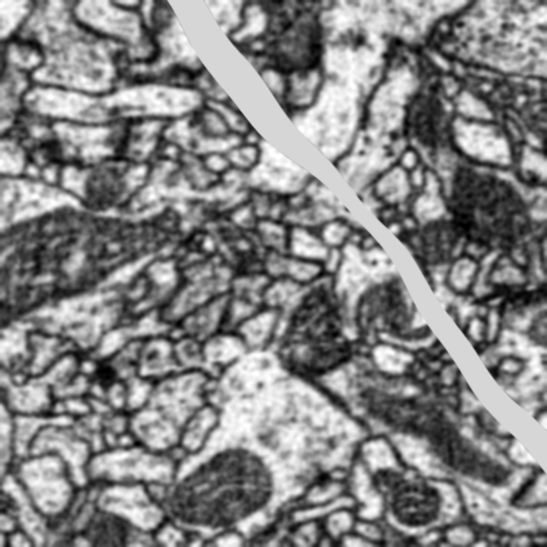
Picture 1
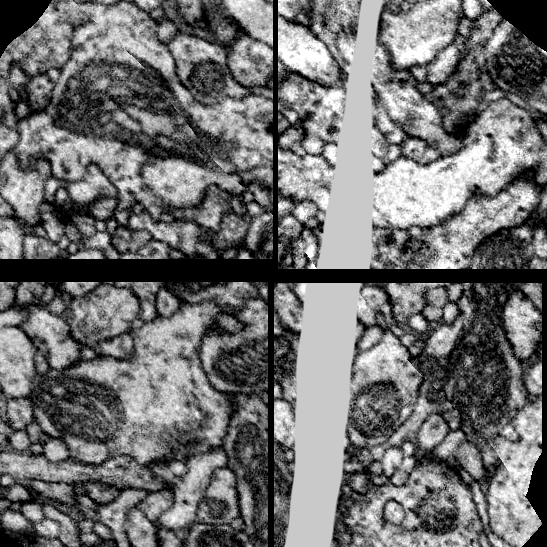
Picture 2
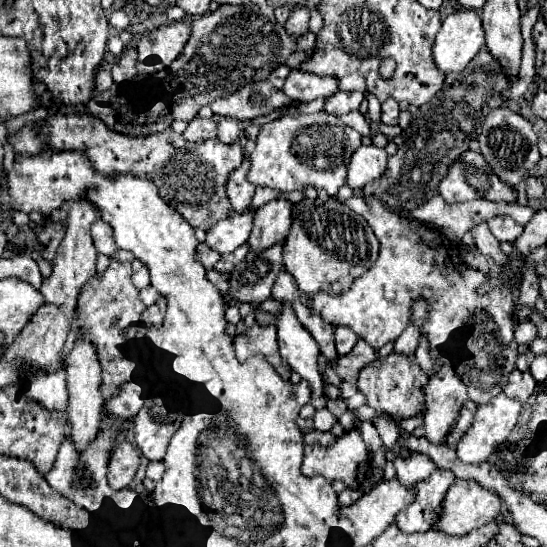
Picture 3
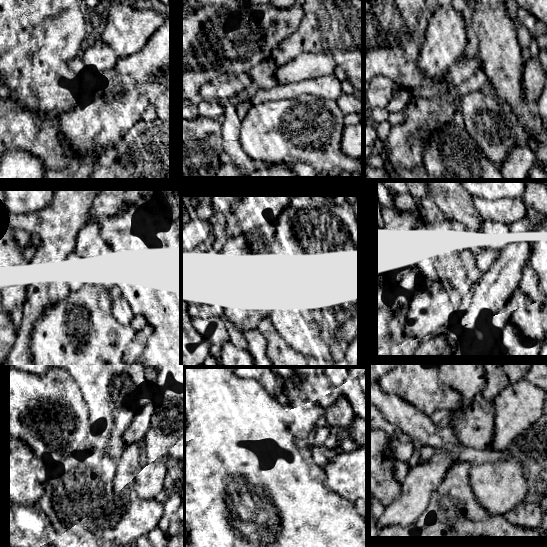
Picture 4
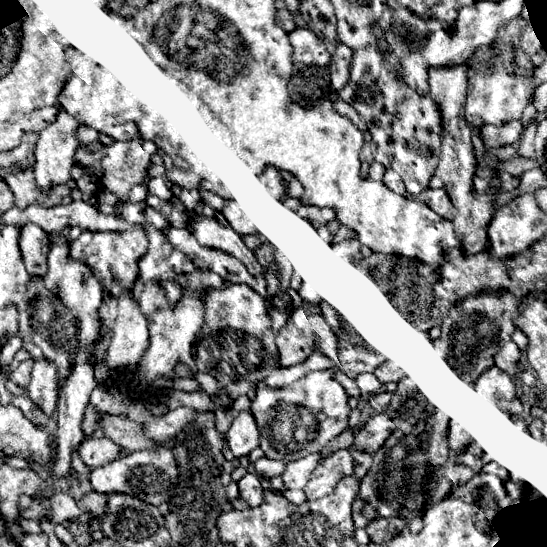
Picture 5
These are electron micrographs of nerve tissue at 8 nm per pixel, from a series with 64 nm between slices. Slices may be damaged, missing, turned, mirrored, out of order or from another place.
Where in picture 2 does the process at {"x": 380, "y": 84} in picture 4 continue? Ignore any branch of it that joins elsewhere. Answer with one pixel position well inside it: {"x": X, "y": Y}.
{"x": 358, "y": 482}

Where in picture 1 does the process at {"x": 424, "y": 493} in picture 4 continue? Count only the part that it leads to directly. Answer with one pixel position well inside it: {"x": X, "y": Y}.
{"x": 25, "y": 393}

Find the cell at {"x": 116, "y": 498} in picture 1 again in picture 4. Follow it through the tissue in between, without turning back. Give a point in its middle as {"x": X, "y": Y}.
{"x": 520, "y": 406}

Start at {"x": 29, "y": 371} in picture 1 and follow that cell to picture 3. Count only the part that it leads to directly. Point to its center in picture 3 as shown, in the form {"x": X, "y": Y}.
{"x": 348, "y": 460}

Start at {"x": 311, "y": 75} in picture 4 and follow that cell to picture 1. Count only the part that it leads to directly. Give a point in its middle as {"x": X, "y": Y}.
{"x": 463, "y": 271}

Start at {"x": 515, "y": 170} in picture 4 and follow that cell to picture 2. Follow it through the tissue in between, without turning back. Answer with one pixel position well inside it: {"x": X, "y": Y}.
{"x": 170, "y": 546}

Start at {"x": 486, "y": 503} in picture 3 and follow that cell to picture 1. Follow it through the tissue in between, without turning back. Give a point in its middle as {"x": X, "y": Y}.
{"x": 44, "y": 478}

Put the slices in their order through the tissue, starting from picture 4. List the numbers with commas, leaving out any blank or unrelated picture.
4, 5, 3, 2, 1

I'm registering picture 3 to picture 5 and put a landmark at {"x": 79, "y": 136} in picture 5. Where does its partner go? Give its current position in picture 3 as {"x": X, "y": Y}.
{"x": 360, "y": 505}

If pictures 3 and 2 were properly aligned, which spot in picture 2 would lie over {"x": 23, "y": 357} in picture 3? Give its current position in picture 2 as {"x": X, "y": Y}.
{"x": 348, "y": 9}

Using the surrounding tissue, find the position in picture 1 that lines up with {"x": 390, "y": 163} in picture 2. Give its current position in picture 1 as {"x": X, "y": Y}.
{"x": 256, "y": 141}

